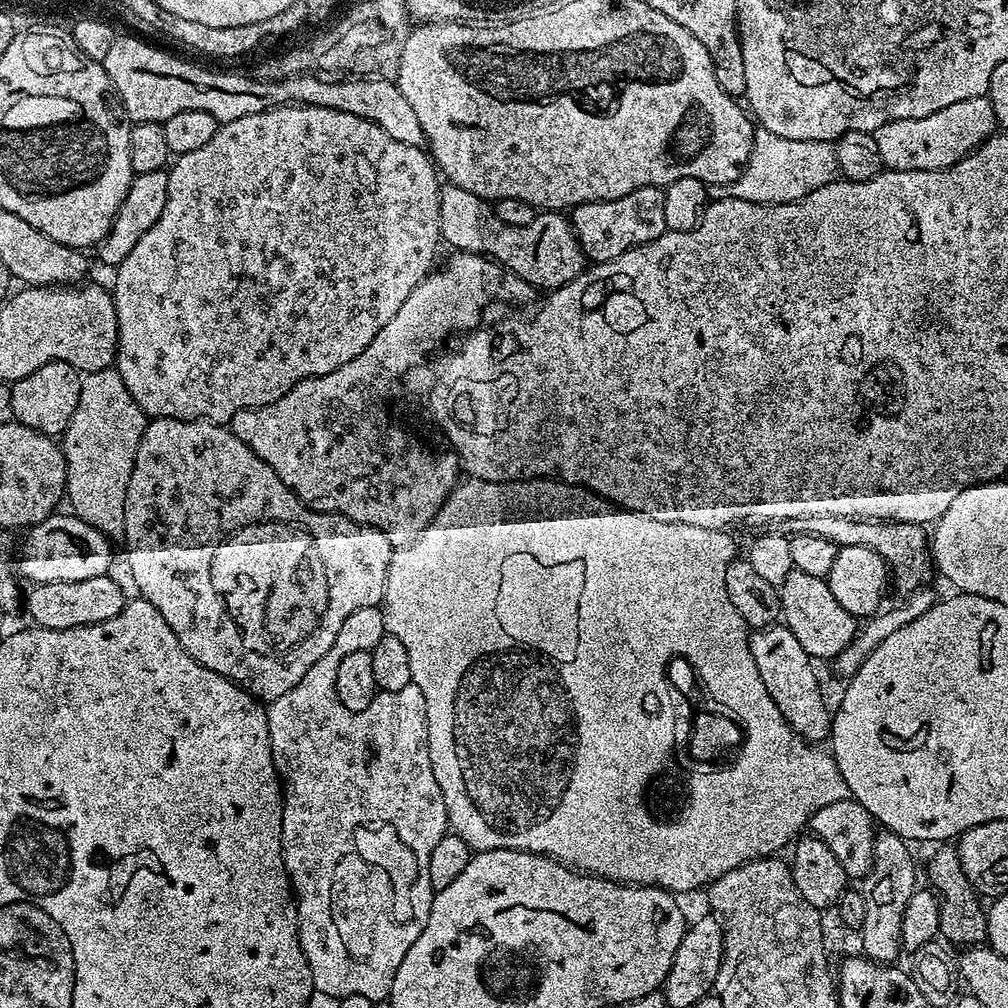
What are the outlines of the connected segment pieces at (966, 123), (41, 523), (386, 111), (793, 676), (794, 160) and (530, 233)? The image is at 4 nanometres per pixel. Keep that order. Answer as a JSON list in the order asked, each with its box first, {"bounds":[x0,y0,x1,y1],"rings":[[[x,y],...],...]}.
[{"bounds":[874,96,997,170],"rings":[[[979,96],[966,98],[966,102],[954,102],[954,106],[926,114],[926,118],[891,120],[878,126],[874,135],[885,169],[942,170],[954,166],[964,156],[969,156],[997,128],[994,106],[990,106],[987,96]]]},{"bounds":[14,514,113,585],"rings":[[[53,514],[45,520],[37,520],[31,525],[32,528],[24,536],[24,545],[19,545],[18,559],[14,568],[25,581],[32,580],[33,585],[45,584],[46,582],[86,582],[86,578],[98,578],[109,575],[112,568],[112,544],[113,541],[102,530],[90,526],[90,522],[82,522],[75,514],[60,516]]]},{"bounds":[102,34,426,148],"rings":[[[124,34],[117,35],[102,63],[106,74],[112,79],[112,85],[116,87],[116,93],[120,95],[128,119],[137,124],[163,124],[164,121],[174,118],[174,114],[182,114],[182,110],[206,110],[206,114],[214,114],[214,118],[220,124],[229,124],[238,118],[246,118],[246,114],[258,114],[268,108],[278,108],[281,104],[309,104],[346,110],[346,114],[358,114],[358,118],[366,118],[374,122],[374,126],[382,126],[382,130],[386,130],[390,138],[398,138],[398,142],[406,142],[406,146],[424,148],[426,144],[422,126],[418,126],[418,118],[410,107],[410,102],[402,98],[402,90],[398,90],[398,86],[391,79],[321,78],[316,74],[295,74],[285,77],[284,80],[258,81],[247,74],[239,76],[236,72],[215,72],[212,68],[203,68],[192,60],[183,60],[164,48],[155,48],[136,36]]]},{"bounds":[748,622,833,741],"rings":[[[777,622],[768,628],[755,629],[749,635],[748,645],[750,654],[754,654],[754,666],[758,666],[758,678],[762,678],[766,694],[774,698],[774,706],[778,706],[788,725],[806,741],[827,741],[832,735],[833,713],[830,711],[830,704],[828,708],[824,701],[824,692],[816,677],[817,665],[806,654],[806,650],[802,650],[802,645],[798,638],[794,638],[788,625]]]},{"bounds":[718,127,839,204],"rings":[[[757,127],[752,133],[750,158],[742,174],[732,184],[719,185],[718,192],[720,196],[742,198],[746,202],[789,204],[837,179],[839,170],[835,147],[829,141],[782,138],[782,134],[770,134],[770,130]]]},{"bounds":[438,182,586,290],"rings":[[[444,182],[440,186],[438,218],[440,219],[440,239],[445,245],[449,244],[449,249],[473,252],[479,256],[486,256],[489,260],[495,260],[503,268],[518,274],[518,278],[522,278],[536,290],[540,288],[551,290],[566,286],[574,278],[578,278],[586,267],[586,257],[572,229],[572,221],[560,210],[537,211],[534,222],[530,222],[530,226],[506,226],[506,222],[498,218],[495,207],[489,201],[478,198],[478,194],[470,194],[470,190],[462,190],[458,186]]]}]

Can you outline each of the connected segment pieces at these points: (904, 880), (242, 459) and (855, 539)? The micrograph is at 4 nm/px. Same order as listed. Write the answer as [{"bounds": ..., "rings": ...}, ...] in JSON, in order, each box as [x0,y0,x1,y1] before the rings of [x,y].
[{"bounds":[858,830,918,962],"rings":[[[887,830],[877,831],[874,838],[872,868],[862,881],[862,891],[866,902],[866,922],[858,929],[863,955],[877,962],[895,961],[895,956],[902,952],[902,914],[910,894],[918,887],[916,864],[912,861],[909,841]]]},{"bounds":[122,418,394,702],"rings":[[[152,418],[145,423],[142,442],[138,446],[138,454],[134,458],[134,470],[130,474],[130,482],[126,486],[122,543],[128,547],[128,572],[132,575],[137,590],[140,591],[137,593],[143,599],[148,600],[150,606],[154,606],[154,610],[158,610],[158,614],[162,614],[162,618],[166,618],[166,626],[170,626],[170,630],[174,630],[174,638],[178,638],[178,642],[182,642],[182,650],[186,650],[186,654],[190,654],[190,658],[194,658],[202,666],[214,670],[214,674],[233,680],[239,688],[243,688],[245,692],[255,696],[261,702],[277,700],[282,698],[282,694],[286,694],[286,690],[294,690],[294,686],[298,686],[298,682],[302,682],[302,674],[306,674],[306,670],[310,670],[310,666],[314,666],[314,662],[318,662],[318,658],[322,658],[322,654],[327,654],[330,646],[334,646],[334,638],[342,635],[342,622],[346,622],[346,618],[350,618],[350,614],[354,614],[354,610],[362,610],[362,606],[383,605],[386,578],[394,551],[390,538],[386,538],[386,534],[382,534],[377,528],[354,522],[350,518],[340,515],[339,512],[318,512],[314,508],[309,508],[307,504],[303,504],[284,485],[282,478],[278,478],[278,474],[274,474],[274,470],[270,470],[270,466],[266,466],[266,462],[262,462],[262,458],[258,458],[258,454],[254,454],[254,450],[250,450],[250,446],[246,446],[246,442],[242,442],[233,434],[231,427],[214,424],[210,420],[175,420],[174,418]]]},{"bounds":[782,514,934,594],"rings":[[[818,514],[810,518],[794,518],[783,521],[782,528],[788,534],[794,532],[818,534],[822,538],[830,538],[837,546],[846,544],[870,546],[870,550],[882,554],[882,558],[890,569],[891,583],[900,591],[900,594],[907,594],[925,587],[931,581],[928,579],[934,576],[934,561],[930,555],[930,536],[918,524],[900,524],[896,520],[862,520],[854,516]]]}]

